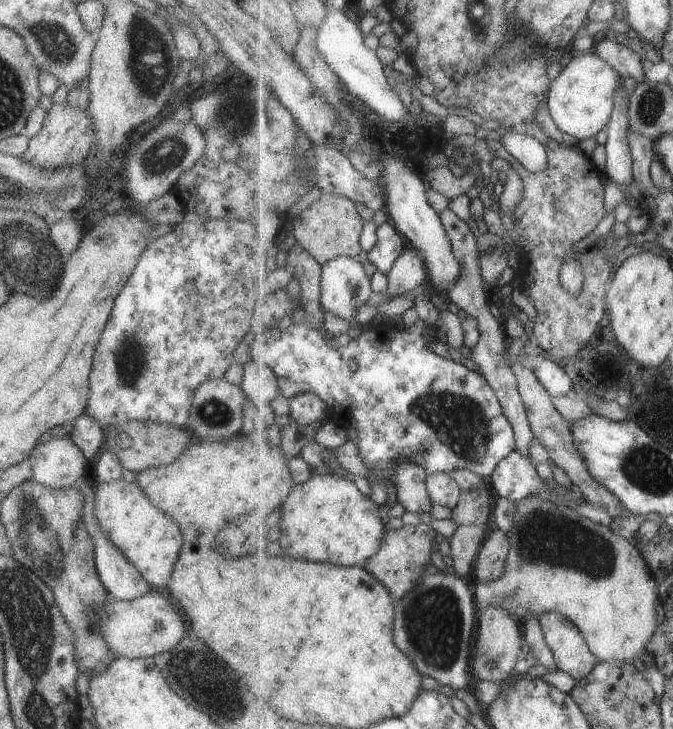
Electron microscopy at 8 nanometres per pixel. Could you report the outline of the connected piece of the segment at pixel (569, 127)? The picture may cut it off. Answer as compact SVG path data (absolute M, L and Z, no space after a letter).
M596 52L575 54L553 81L548 100L551 119L564 136L582 141L596 137L601 130L608 128L614 113L618 81L618 71Z

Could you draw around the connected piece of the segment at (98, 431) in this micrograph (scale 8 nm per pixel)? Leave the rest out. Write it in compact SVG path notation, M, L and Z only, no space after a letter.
M89 415L79 416L73 424L69 439L77 446L85 461L91 461L103 440L104 431Z

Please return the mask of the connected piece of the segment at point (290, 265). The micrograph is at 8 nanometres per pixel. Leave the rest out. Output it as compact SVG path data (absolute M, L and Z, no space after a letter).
M293 241L288 253L279 253L278 260L286 263L285 270L291 272L302 288L301 304L306 310L305 319L311 326L321 329L323 322L323 306L321 305L322 265L317 258L311 256L301 244Z

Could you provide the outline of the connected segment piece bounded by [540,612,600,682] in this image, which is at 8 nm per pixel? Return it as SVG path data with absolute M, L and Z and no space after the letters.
M547 612L540 617L543 634L551 646L559 671L579 682L599 665L579 626L559 612Z

